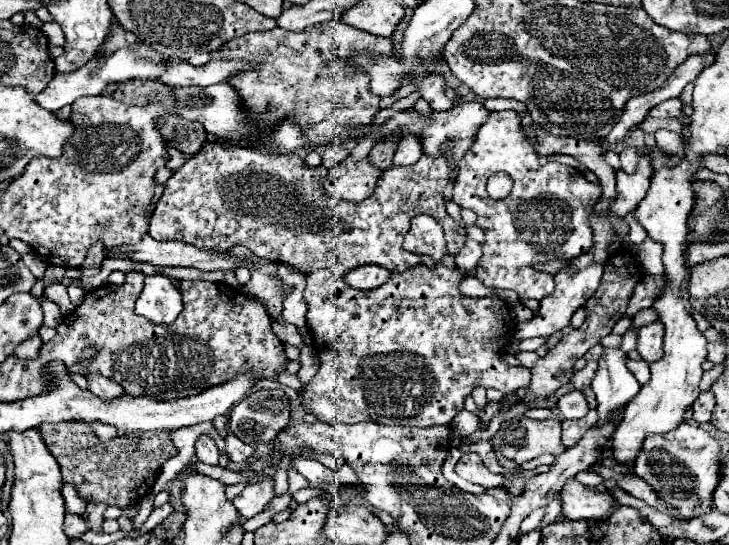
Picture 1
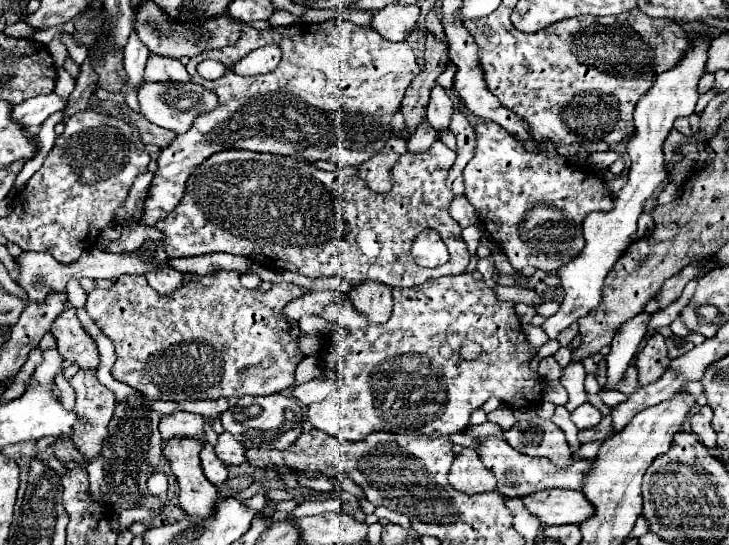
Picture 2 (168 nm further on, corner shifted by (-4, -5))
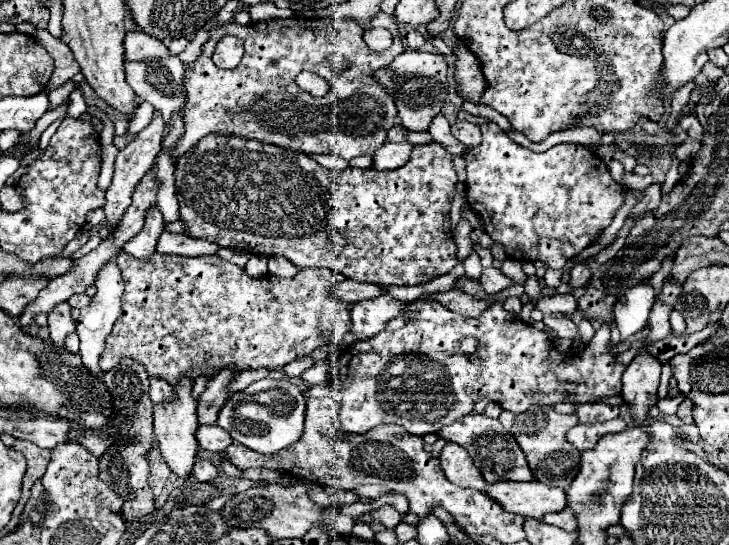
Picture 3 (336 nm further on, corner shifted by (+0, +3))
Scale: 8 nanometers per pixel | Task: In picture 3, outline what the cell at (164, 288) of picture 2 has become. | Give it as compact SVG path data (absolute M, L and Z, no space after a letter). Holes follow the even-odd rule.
M152 208L152 212L148 212L148 220L144 228L132 240L128 240L122 250L138 260L148 260L156 252L156 244L162 234L162 228L164 228L164 220L160 216L160 210Z

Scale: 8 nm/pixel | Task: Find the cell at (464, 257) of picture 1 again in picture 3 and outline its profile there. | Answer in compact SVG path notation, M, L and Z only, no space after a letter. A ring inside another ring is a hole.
M484 268L482 276L480 276L480 284L488 294L492 294L492 292L500 292L500 290L508 288L512 284L512 280L508 276L504 276L498 268Z

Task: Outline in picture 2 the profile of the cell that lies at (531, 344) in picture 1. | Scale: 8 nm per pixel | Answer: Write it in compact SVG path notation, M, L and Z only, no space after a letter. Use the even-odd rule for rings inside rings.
M575 322L575 323L571 324L568 328L563 330L557 336L556 339L561 346L568 347L572 343L575 336L577 336L578 334L579 334L579 326L578 326L578 323Z

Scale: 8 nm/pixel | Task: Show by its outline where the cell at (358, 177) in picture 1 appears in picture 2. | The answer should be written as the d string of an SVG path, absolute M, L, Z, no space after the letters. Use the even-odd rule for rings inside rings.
M392 136L382 152L378 152L374 158L358 166L358 176L376 192L388 192L392 188L390 170L396 164L396 160L406 154L406 142L398 136Z

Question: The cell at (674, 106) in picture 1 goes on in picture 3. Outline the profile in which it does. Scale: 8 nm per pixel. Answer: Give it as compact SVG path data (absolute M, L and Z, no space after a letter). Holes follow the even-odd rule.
M686 114L686 116L682 116L680 122L678 122L678 126L680 126L690 138L694 138L694 140L702 140L704 128L702 128L702 124L698 122L698 118L696 118L694 114Z

